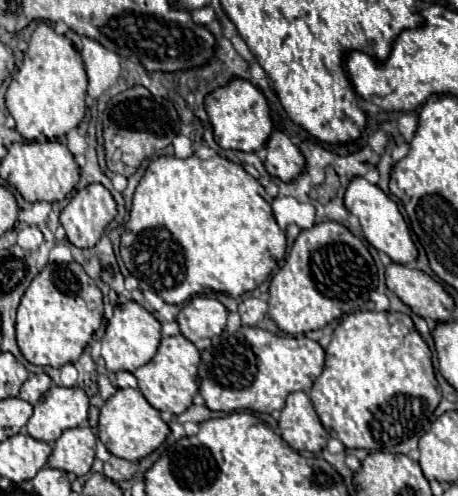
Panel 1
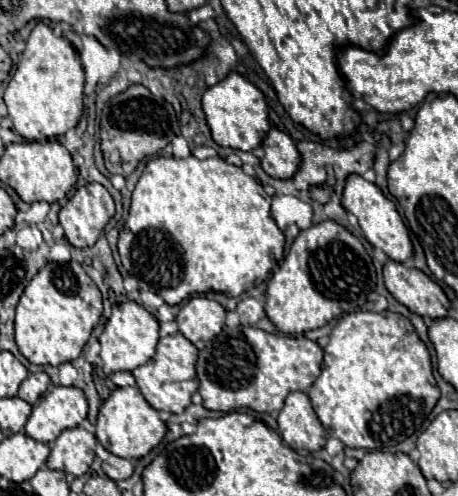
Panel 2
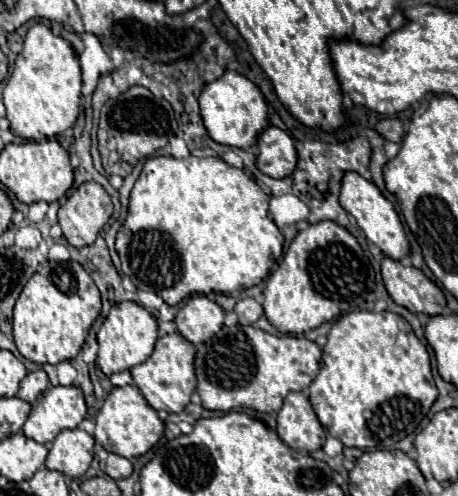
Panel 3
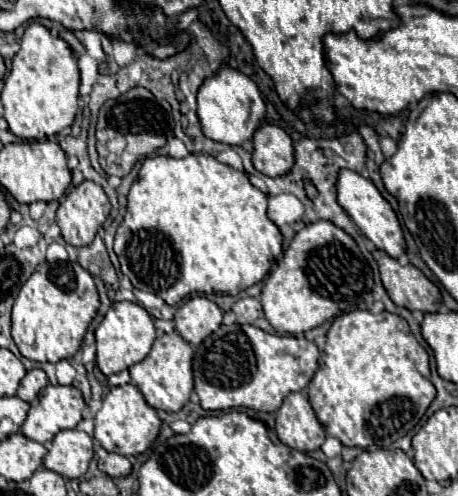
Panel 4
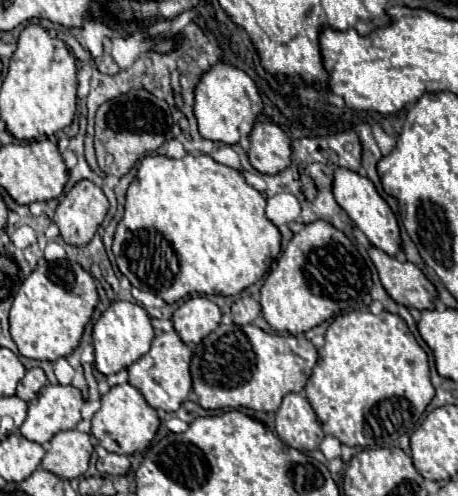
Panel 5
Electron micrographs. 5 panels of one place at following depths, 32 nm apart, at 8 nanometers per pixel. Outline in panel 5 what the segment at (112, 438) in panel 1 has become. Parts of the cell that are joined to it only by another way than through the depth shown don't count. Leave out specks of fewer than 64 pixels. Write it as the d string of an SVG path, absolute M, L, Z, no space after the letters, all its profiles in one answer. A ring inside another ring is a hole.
M120 384L112 386L108 394L102 396L102 406L92 418L92 434L98 440L100 446L104 446L108 452L132 456L134 452L142 452L148 448L148 444L154 440L156 432L160 428L160 418L152 406L144 400L138 388L132 384Z

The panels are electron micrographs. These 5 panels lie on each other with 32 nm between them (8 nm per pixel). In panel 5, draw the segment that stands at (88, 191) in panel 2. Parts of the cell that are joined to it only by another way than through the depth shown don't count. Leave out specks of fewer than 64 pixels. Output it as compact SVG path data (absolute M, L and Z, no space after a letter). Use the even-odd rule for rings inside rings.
M80 180L60 200L54 212L54 222L66 244L86 246L108 214L108 208L110 204L102 188L90 180Z

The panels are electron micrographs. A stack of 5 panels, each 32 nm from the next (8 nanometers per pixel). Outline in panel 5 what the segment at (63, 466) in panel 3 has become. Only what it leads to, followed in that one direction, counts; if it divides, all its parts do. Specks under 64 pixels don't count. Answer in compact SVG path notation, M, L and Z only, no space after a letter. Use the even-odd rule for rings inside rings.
M64 430L50 440L50 450L42 458L42 468L54 472L60 478L72 480L88 470L92 452L94 446L88 434L78 430Z

